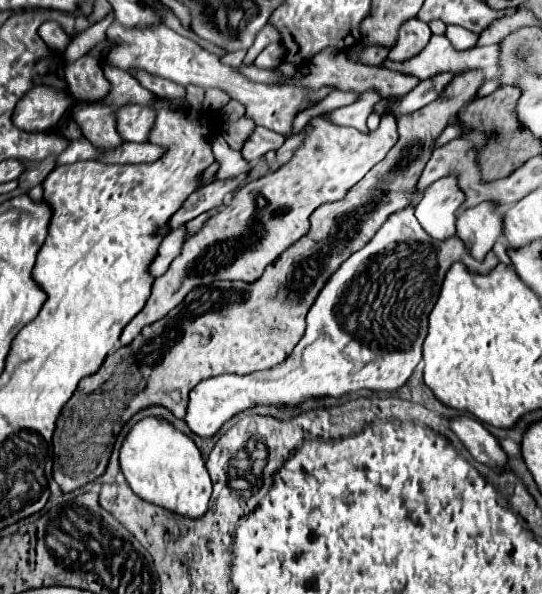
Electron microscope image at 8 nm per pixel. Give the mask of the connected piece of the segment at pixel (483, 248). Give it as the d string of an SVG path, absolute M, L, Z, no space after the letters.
M480 203L474 209L458 213L456 235L476 261L484 261L486 253L502 235L502 211L494 203Z

